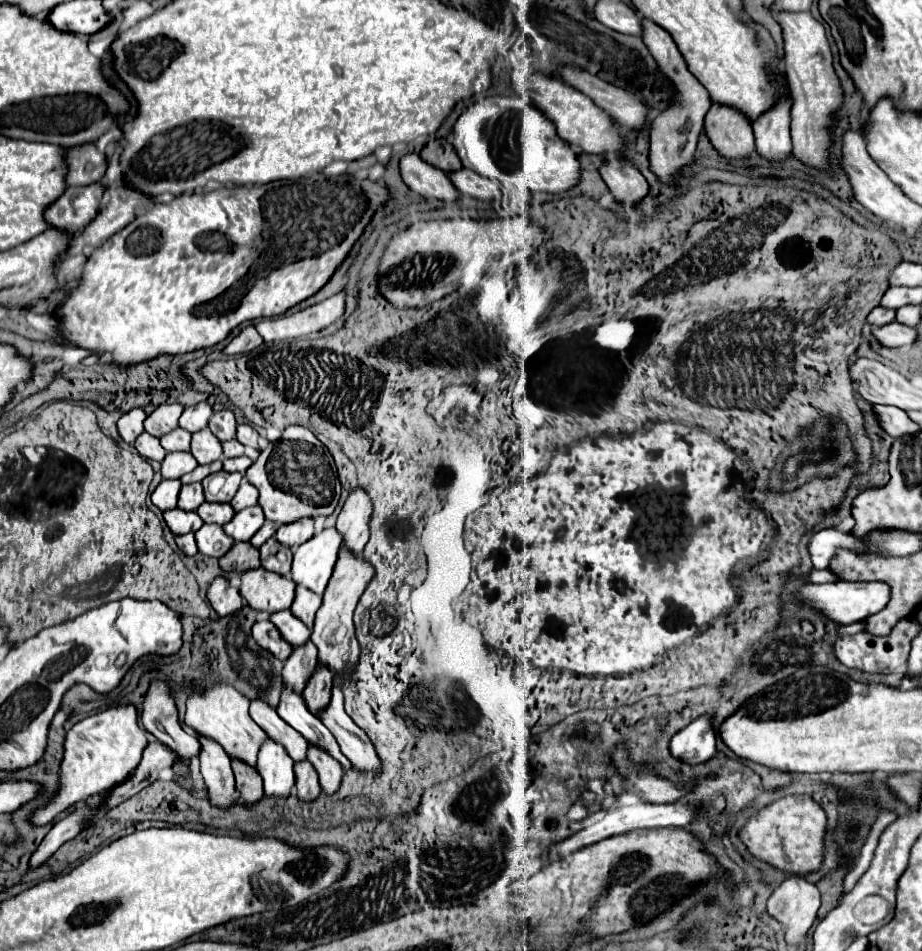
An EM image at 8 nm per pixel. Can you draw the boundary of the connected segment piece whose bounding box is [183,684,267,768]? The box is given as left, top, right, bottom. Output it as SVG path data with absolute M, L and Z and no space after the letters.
M213 684L203 694L193 690L193 694L187 700L187 712L183 722L197 736L205 736L221 744L229 758L241 760L253 768L257 764L259 748L267 740L267 734L249 716L249 702L245 700L245 696L239 696L239 692L235 692L235 688L227 684Z

